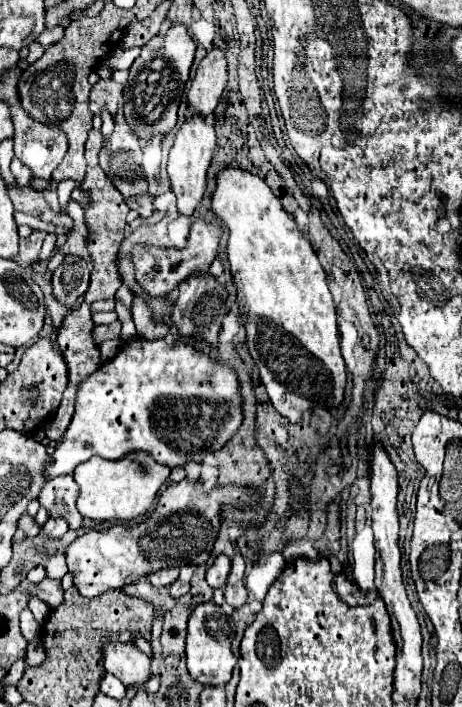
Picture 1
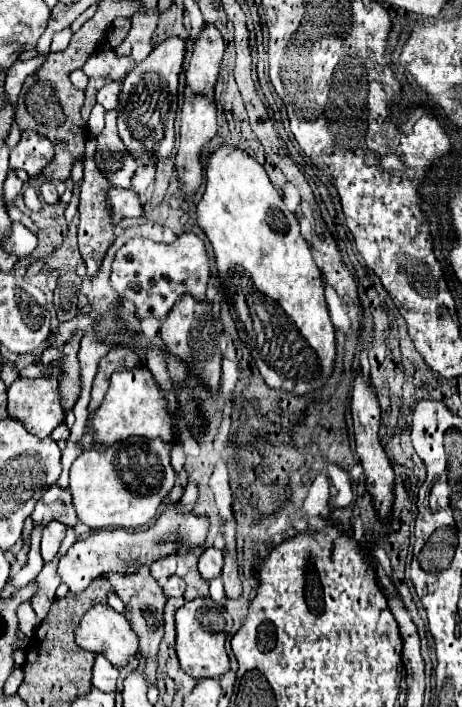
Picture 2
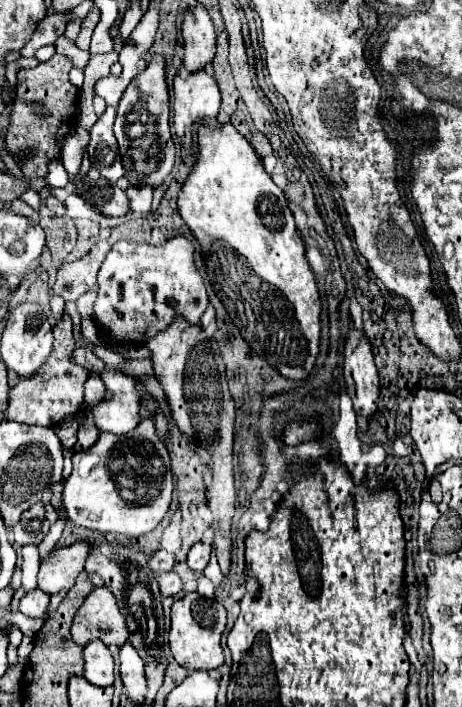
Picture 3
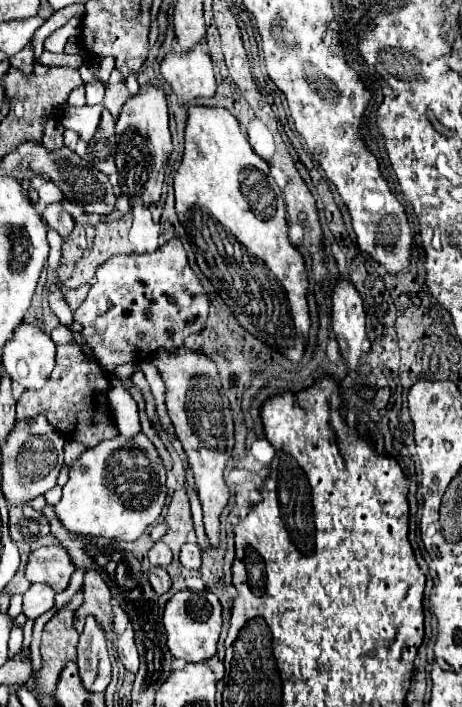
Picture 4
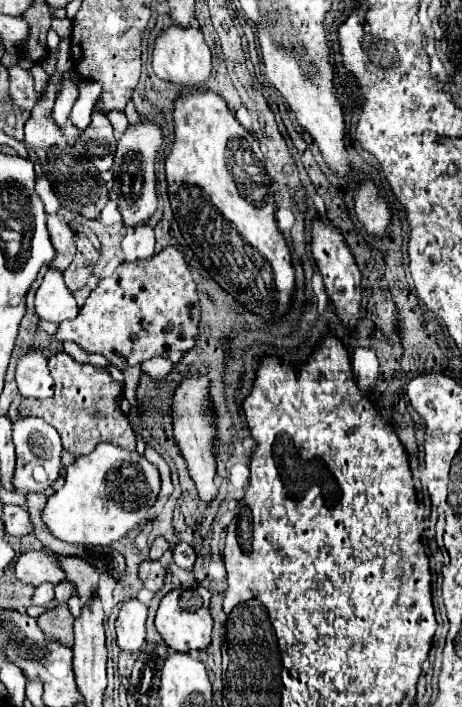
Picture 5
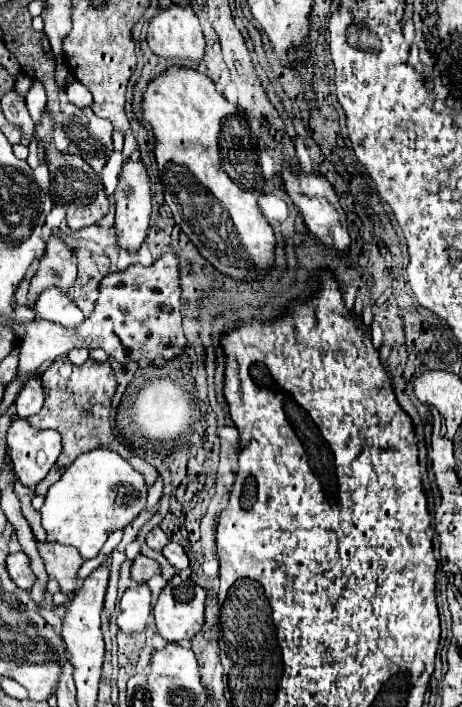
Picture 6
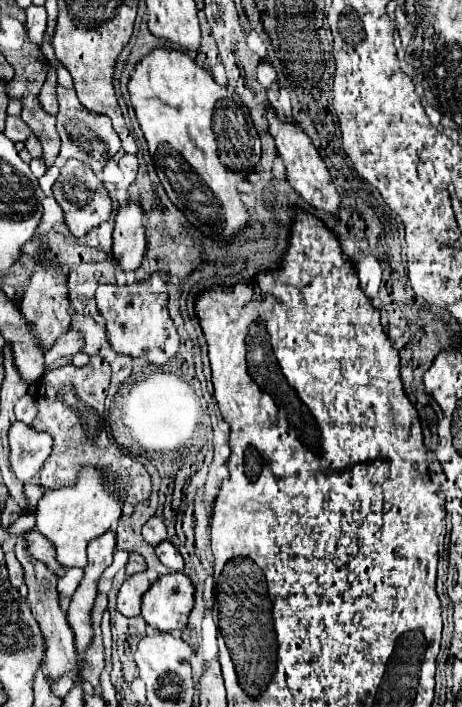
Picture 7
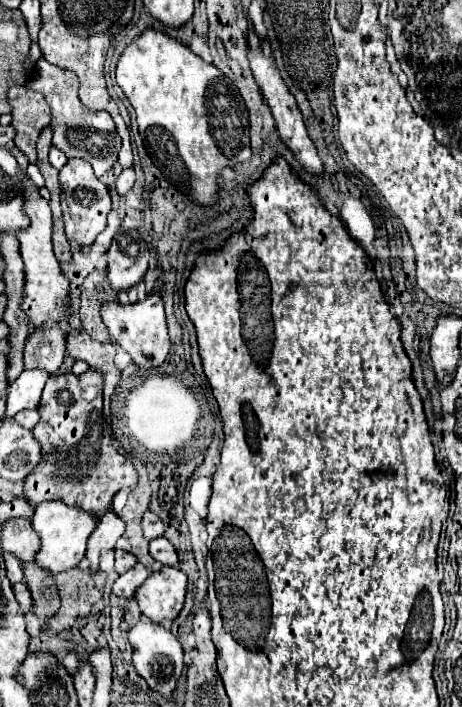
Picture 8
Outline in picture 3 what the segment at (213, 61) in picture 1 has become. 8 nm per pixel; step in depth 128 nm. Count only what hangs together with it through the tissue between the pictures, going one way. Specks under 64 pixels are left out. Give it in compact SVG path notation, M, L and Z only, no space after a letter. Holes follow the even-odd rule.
M196 4L184 14L182 22L184 36L184 68L190 74L196 74L206 68L216 56L216 30L208 12Z

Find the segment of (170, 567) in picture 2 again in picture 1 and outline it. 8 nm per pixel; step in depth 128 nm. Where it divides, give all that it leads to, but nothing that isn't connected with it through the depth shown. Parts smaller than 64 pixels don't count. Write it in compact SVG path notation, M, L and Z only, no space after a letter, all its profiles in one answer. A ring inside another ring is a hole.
M176 568L158 570L158 572L152 572L148 578L150 578L152 586L156 586L156 588L164 588L164 586L170 586L170 584L178 578L178 570L176 570Z

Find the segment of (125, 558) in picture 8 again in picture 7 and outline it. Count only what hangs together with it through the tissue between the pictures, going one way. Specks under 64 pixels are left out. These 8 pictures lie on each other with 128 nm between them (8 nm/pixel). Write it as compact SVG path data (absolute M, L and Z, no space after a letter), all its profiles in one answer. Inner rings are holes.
M132 552L132 554L130 554L130 560L128 560L128 564L126 564L126 574L132 576L132 574L144 572L144 570L146 570L146 560L144 560L140 554Z

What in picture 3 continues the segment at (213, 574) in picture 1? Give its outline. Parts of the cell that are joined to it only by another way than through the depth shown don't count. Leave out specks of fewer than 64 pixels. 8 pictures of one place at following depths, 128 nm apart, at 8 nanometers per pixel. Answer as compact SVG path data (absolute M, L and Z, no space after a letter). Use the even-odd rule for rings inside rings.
M198 542L192 546L192 550L188 552L188 566L196 572L202 572L208 562L210 562L210 554L212 554L212 546L210 544L204 544L204 542Z

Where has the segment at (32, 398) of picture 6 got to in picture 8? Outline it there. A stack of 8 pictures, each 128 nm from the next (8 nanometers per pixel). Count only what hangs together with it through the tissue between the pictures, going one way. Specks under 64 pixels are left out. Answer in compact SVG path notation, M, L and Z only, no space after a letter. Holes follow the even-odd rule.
M22 410L22 412L18 412L18 414L14 416L14 420L16 420L20 426L32 430L32 428L36 426L36 422L38 422L38 412L36 412L36 410Z

